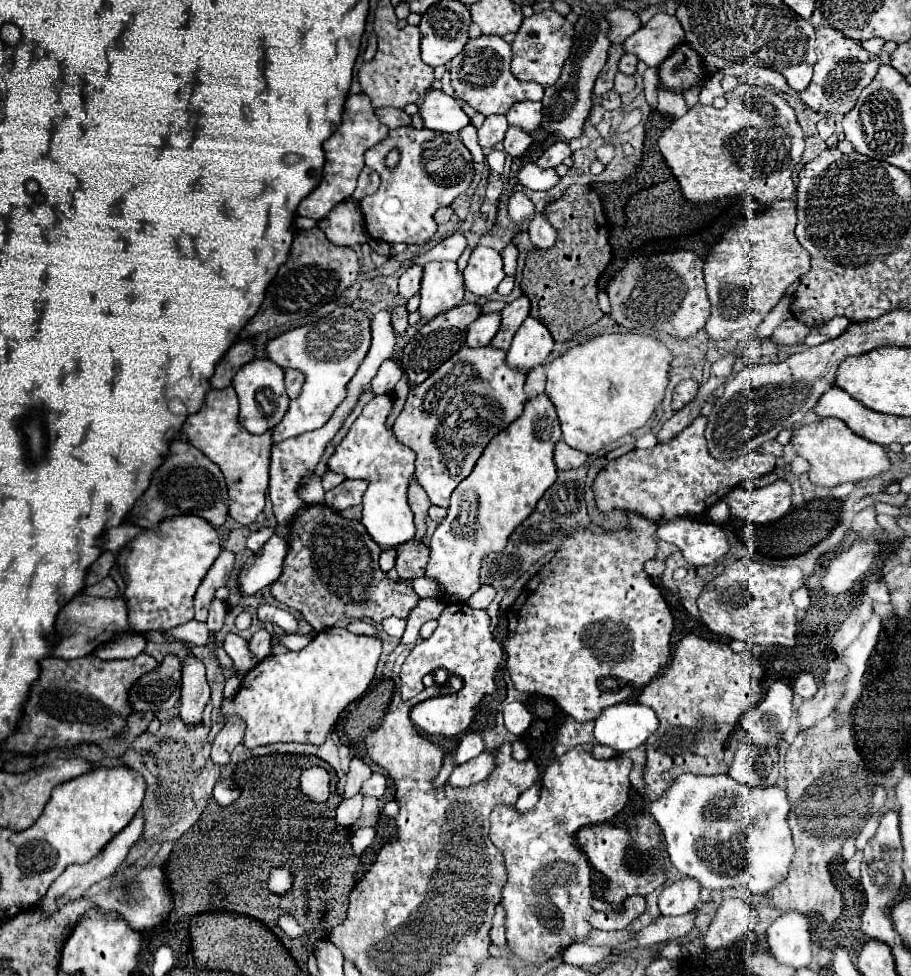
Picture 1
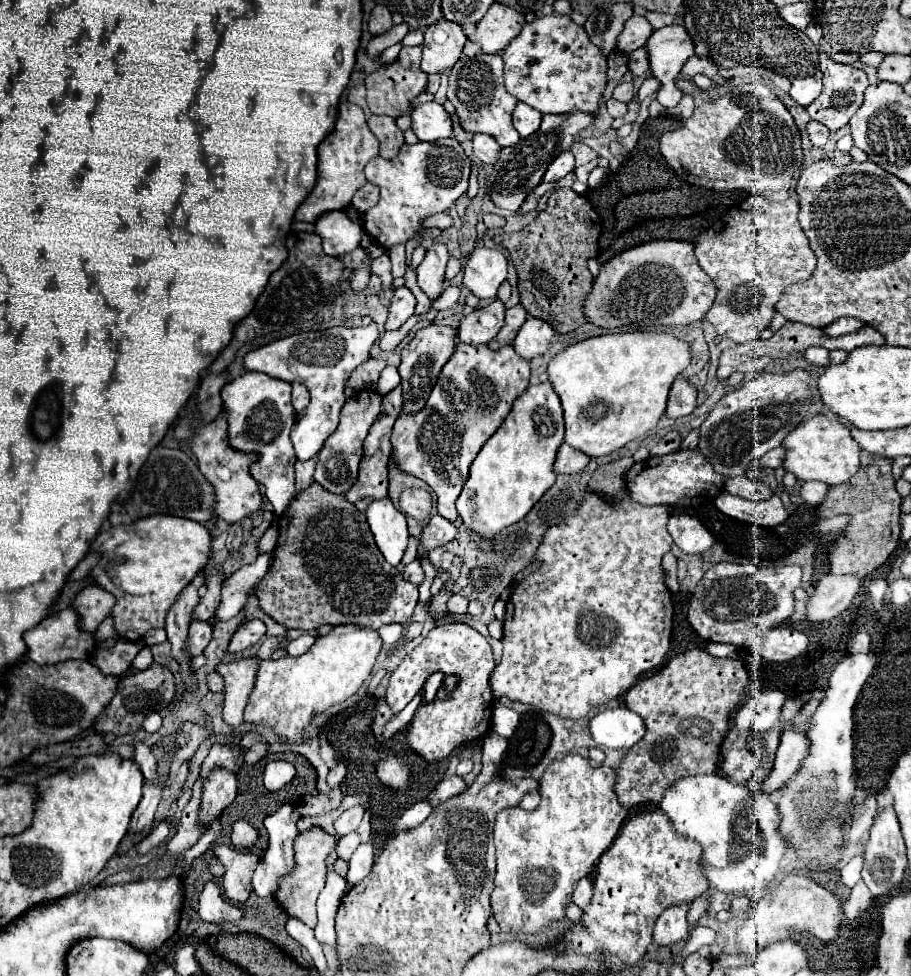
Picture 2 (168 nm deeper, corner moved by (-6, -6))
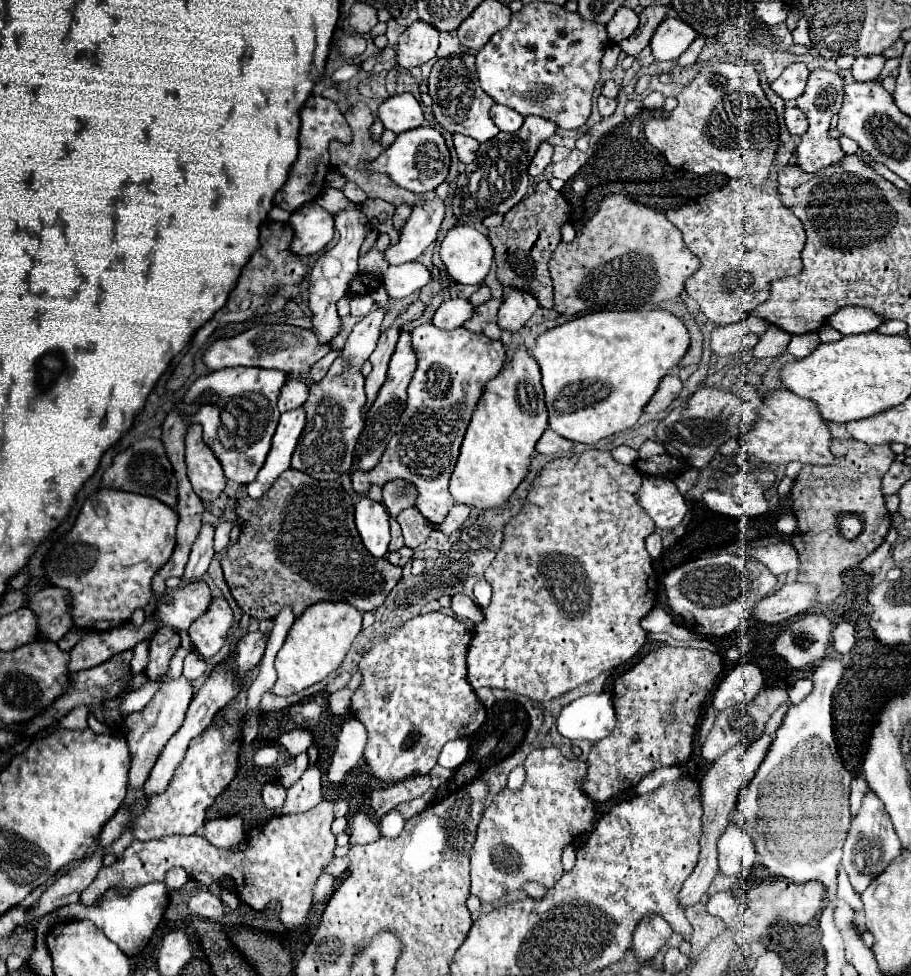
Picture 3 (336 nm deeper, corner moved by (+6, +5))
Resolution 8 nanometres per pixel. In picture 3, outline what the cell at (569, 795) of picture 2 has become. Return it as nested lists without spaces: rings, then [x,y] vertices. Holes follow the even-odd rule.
[[[537,748],[525,760],[525,784],[519,792],[503,790],[495,796],[491,806],[483,812],[477,828],[477,840],[471,852],[471,894],[481,902],[497,902],[509,892],[523,890],[527,882],[537,882],[547,888],[563,876],[561,852],[573,844],[577,836],[587,834],[595,826],[597,802],[583,790],[587,776],[587,764],[581,760],[569,760],[559,748]]]

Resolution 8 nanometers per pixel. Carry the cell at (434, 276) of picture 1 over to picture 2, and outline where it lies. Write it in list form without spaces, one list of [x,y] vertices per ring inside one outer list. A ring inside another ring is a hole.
[[[435,241],[427,251],[425,259],[417,267],[417,283],[427,293],[429,299],[437,299],[443,293],[443,273],[449,261],[449,253],[445,243]]]

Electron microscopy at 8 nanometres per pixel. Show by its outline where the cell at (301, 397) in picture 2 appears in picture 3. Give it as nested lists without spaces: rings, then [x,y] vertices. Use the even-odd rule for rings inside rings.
[[[287,380],[285,386],[279,392],[279,410],[293,410],[305,404],[309,396],[309,388],[305,384],[301,384],[299,380]]]

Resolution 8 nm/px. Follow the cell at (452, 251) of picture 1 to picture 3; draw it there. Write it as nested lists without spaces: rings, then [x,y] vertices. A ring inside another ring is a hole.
[[[419,262],[389,266],[389,270],[383,276],[383,284],[391,298],[405,298],[421,290],[429,280],[431,280],[429,268]]]

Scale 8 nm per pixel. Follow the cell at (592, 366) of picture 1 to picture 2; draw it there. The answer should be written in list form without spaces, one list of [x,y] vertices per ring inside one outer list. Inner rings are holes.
[[[661,331],[609,333],[559,351],[547,373],[563,403],[565,443],[589,457],[603,457],[645,435],[665,413],[669,389],[689,363],[689,343]]]

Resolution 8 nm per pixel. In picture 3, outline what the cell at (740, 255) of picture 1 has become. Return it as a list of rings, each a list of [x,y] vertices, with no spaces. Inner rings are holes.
[[[729,180],[721,190],[705,194],[679,210],[669,210],[667,218],[681,230],[685,246],[701,260],[701,268],[687,280],[687,294],[701,306],[701,312],[719,326],[741,322],[769,296],[773,280],[801,272],[805,230],[791,208],[781,202],[775,182],[753,186],[745,180]]]

